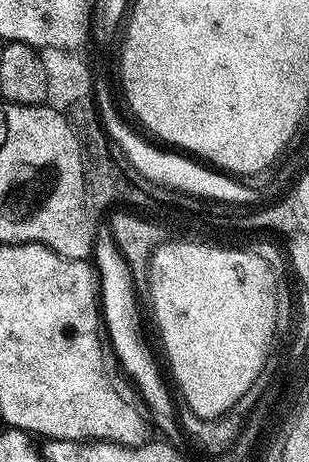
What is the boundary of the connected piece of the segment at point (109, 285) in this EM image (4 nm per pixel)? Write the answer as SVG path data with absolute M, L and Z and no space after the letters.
M103 226L103 228L98 227L96 229L95 239L93 241L93 255L91 257L91 260L92 260L92 263L95 265L95 271L96 271L97 278L99 281L99 308L100 308L100 311L103 313L103 328L104 328L104 331L107 333L107 343L108 343L109 347L112 348L113 355L116 356L118 365L119 365L122 373L124 373L124 375L126 377L128 377L128 379L131 381L133 387L137 389L137 391L151 417L152 427L154 429L156 429L156 431L158 428L158 430L161 431L163 435L165 435L165 436L162 436L164 443L172 444L174 446L180 445L183 440L183 433L182 433L181 426L178 423L178 413L175 411L175 403L173 404L172 398L169 397L170 385L167 383L167 380L166 380L167 385L165 385L165 380L163 377L161 377L161 372L159 369L157 369L156 362L153 361L153 352L151 349L148 348L147 345L145 345L145 340L143 337L141 337L141 320L139 317L137 317L137 301L139 301L139 295L138 295L137 289L134 288L132 271L130 270L130 268L128 266L128 262L126 262L123 254L117 248L116 242L113 241L113 236L108 227Z

